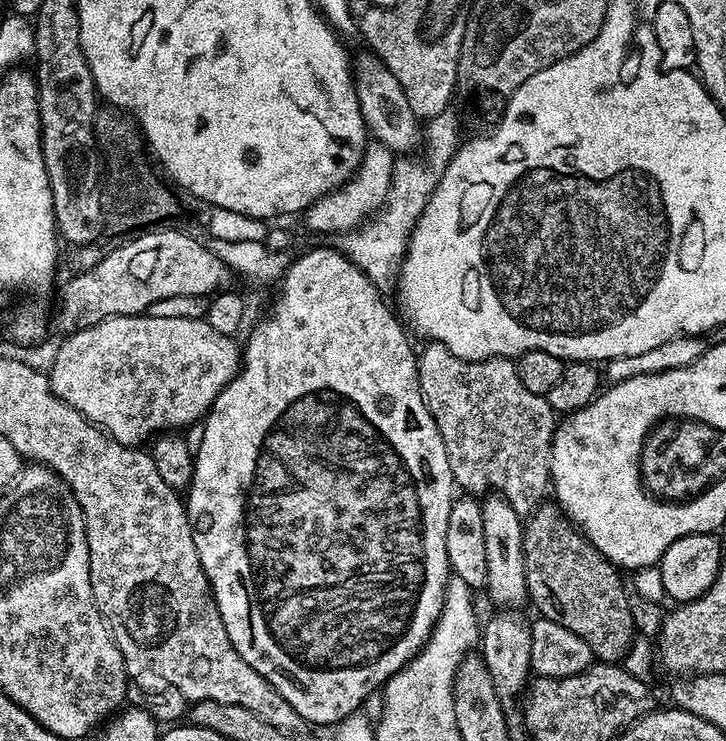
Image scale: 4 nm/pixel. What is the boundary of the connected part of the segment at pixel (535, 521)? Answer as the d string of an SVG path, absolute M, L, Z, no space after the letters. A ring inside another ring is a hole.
M541 502L527 517L524 525L524 569L528 600L537 608L539 615L550 622L558 622L566 630L578 634L586 646L590 646L593 657L600 662L623 661L634 641L634 625L630 614L630 592L624 589L621 569L610 563L590 541L584 537L577 525L555 502Z

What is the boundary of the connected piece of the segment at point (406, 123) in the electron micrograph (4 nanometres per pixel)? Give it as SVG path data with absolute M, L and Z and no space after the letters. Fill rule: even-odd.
M371 50L355 53L352 60L352 79L356 81L358 104L362 110L364 127L368 129L371 139L384 144L393 154L408 154L412 147L417 147L422 136L421 121L410 110L410 98L402 90L398 78L376 57Z

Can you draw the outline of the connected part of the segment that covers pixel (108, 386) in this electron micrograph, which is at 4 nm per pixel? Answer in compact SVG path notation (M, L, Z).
M111 316L63 339L52 360L52 372L47 373L52 393L74 406L87 420L107 430L113 440L129 446L143 445L148 435L184 430L196 421L203 421L218 394L236 377L242 363L241 345L236 345L233 337L218 334L204 318Z

